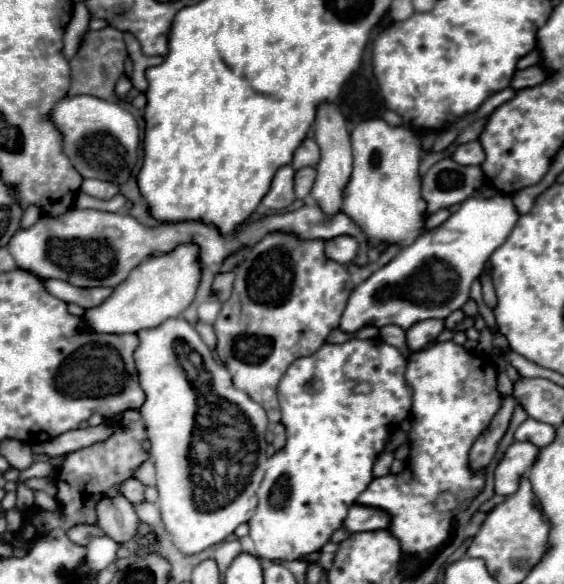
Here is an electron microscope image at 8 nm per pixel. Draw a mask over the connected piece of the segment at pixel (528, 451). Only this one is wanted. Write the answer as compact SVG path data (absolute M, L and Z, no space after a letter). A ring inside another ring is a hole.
M514 441L494 469L494 493L512 495L518 489L520 477L532 467L536 455L538 455L536 445Z

